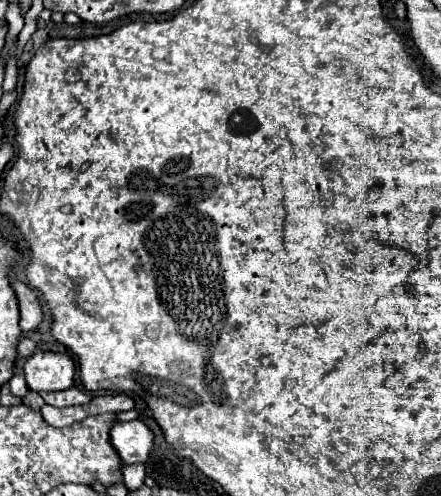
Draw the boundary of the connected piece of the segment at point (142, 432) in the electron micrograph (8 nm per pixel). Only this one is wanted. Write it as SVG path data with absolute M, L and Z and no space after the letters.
M142 421L116 423L110 429L110 443L124 465L144 463L152 451L152 431Z

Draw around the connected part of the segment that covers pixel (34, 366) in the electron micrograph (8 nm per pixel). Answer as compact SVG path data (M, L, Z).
M38 351L24 365L30 391L64 391L74 385L74 361L68 355Z

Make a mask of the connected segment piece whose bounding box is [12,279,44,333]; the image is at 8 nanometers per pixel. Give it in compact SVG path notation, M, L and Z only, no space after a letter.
M12 279L12 285L14 285L16 297L20 301L20 327L24 333L30 333L44 321L40 301L38 301L36 293L28 285L24 285L22 281Z

